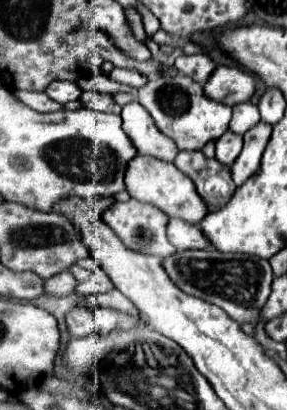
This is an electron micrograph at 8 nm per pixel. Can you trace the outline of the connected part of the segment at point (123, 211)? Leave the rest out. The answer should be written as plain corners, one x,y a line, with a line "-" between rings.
129,199
125,203
113,203
113,207
109,207
103,213
105,223
119,235
119,239
133,251
137,253
145,253
145,255
157,255
161,259
165,259
165,255
173,255
175,247
167,241
165,237
165,223
167,223
167,215
157,209
151,203
141,203
137,199

